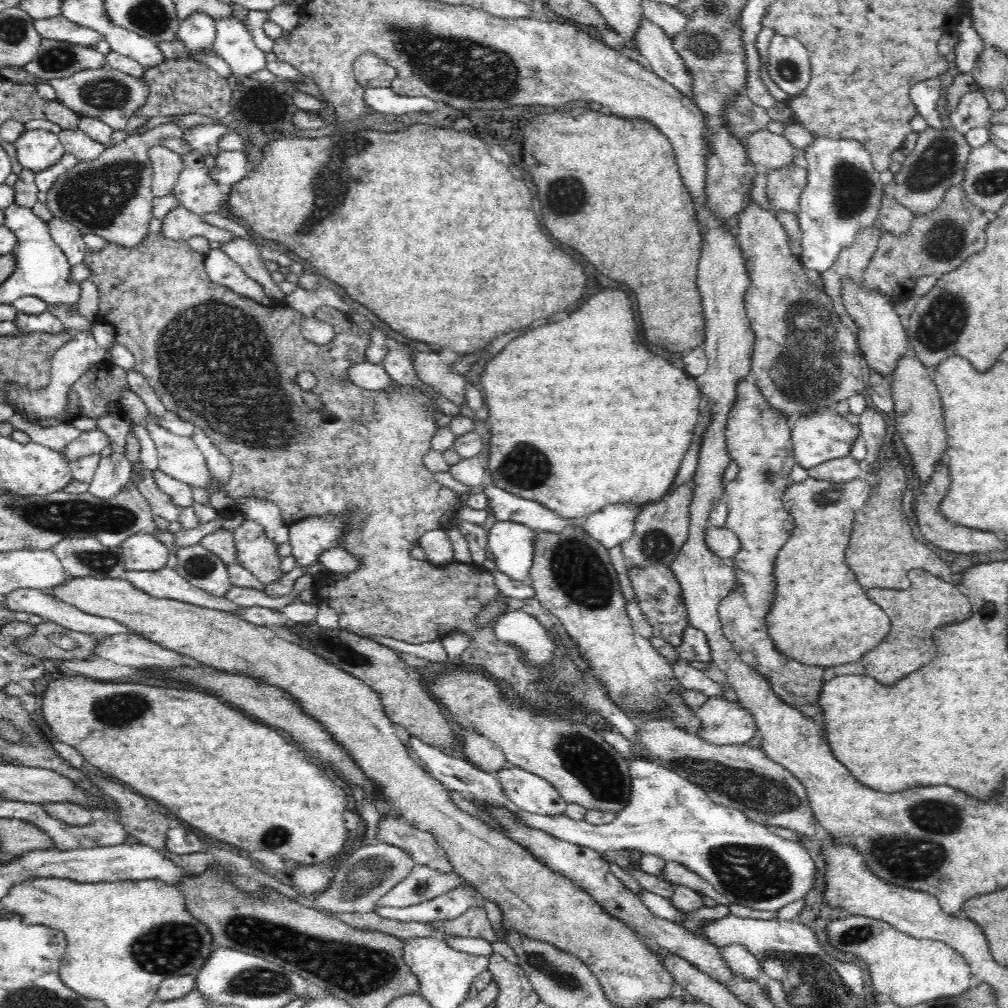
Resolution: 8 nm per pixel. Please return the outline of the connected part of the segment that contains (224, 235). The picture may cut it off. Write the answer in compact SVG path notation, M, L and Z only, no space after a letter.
M182 206L171 210L163 218L162 235L168 239L188 241L193 238L206 239L222 245L235 240L228 230L207 224L193 212L184 211Z

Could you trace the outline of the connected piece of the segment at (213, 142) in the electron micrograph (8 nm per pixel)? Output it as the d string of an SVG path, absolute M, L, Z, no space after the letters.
M224 123L220 124L200 124L200 126L192 126L186 128L182 138L186 139L194 150L200 151L204 156L216 156L221 150L218 142L222 136L226 136L230 132L230 128Z

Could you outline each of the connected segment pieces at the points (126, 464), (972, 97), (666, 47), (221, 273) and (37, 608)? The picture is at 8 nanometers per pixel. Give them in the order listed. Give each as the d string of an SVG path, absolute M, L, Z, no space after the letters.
M122 450L99 460L96 474L89 484L87 492L100 499L110 499L116 496L131 478L133 472L131 462L124 456Z
M982 90L964 94L949 115L952 127L960 134L966 134L972 128L988 127L994 110Z
M647 20L641 22L640 29L634 36L637 52L662 80L675 86L684 96L692 99L692 77L686 71L684 59L672 44L672 39L662 28Z
M222 248L212 249L207 253L205 269L211 282L228 288L238 296L244 296L263 306L284 306L284 300L282 302L274 301L258 282L244 274L242 268L231 260L231 257Z
M20 588L6 594L6 607L12 612L38 614L64 628L84 634L101 635L136 633L112 618L92 616L71 604L56 600L42 589Z

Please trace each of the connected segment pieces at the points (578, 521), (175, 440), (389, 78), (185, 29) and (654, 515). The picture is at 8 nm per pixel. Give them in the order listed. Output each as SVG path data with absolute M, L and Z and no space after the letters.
M492 482L484 486L488 507L497 521L512 521L537 532L561 532L568 526L582 526L586 517L564 518L534 500L526 500L498 488Z
M152 413L147 414L146 424L146 428L157 448L157 458L162 472L172 476L172 478L180 479L190 486L197 486L202 490L208 488L208 484L212 484L205 456L197 447L194 438L178 436L160 427L158 417Z
M366 52L360 54L353 64L356 80L367 90L386 88L396 78L397 70L390 66L383 58Z
M203 12L190 14L180 25L177 38L184 43L189 56L196 56L204 50L213 50L216 38L214 18Z
M693 480L676 486L662 500L646 505L635 518L633 535L621 544L624 558L632 562L632 566L652 566L664 564L667 567L676 560L682 545L689 535L690 503L694 500Z

